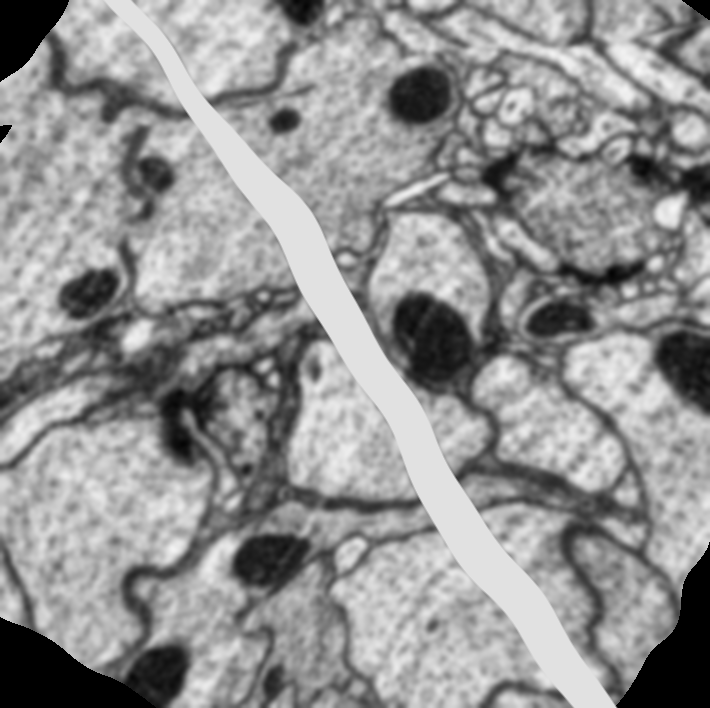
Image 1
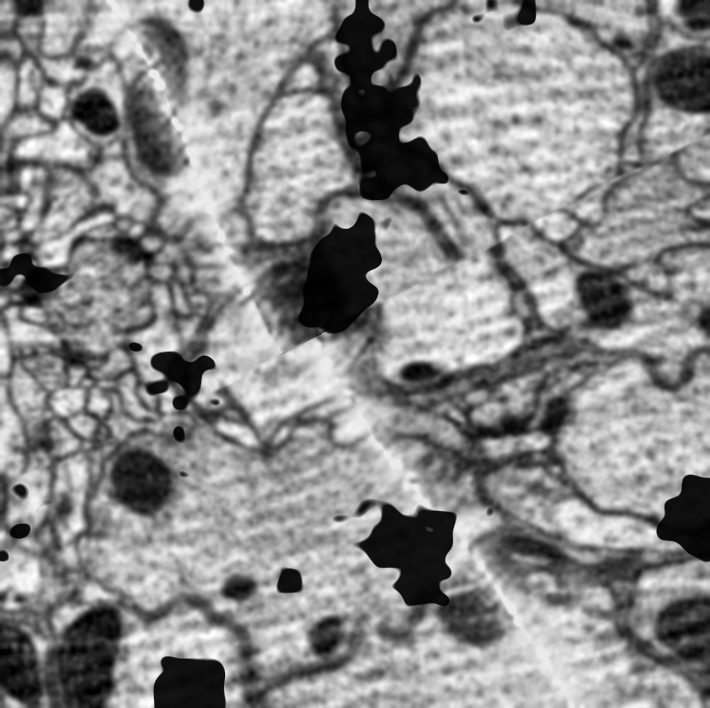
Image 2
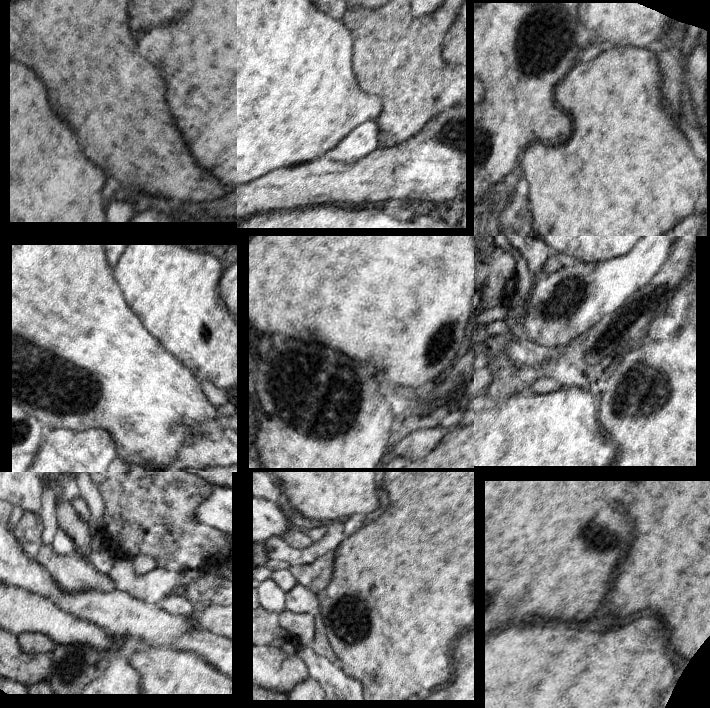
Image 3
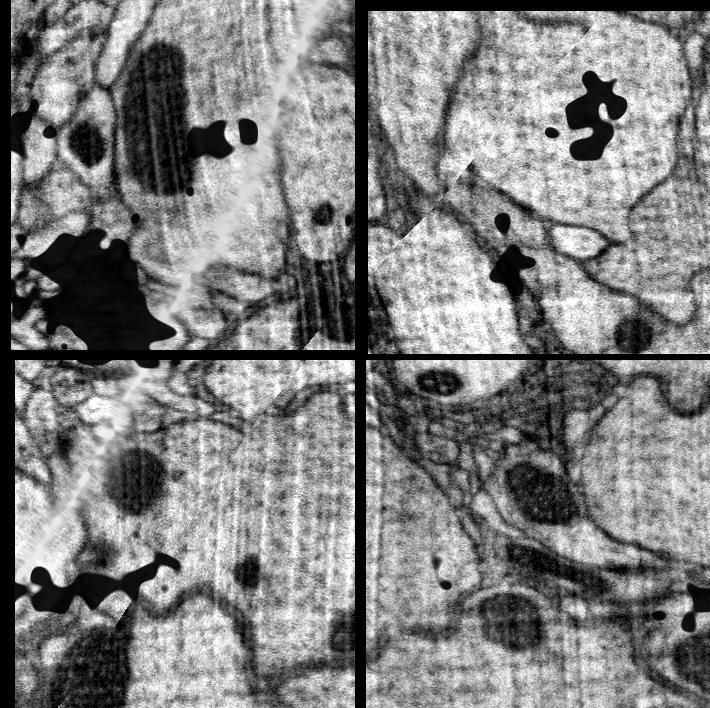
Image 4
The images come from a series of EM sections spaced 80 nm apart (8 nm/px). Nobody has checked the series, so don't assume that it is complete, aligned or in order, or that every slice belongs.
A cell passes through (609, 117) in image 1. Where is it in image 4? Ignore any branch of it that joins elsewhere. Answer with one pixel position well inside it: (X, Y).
(21, 331)

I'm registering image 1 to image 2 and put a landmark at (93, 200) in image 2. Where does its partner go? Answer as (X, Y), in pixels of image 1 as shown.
(683, 272)

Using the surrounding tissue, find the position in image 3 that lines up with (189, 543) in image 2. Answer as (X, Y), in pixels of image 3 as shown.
(408, 609)

